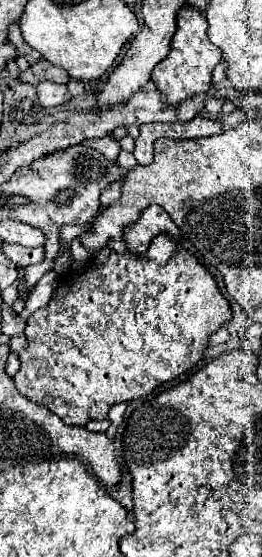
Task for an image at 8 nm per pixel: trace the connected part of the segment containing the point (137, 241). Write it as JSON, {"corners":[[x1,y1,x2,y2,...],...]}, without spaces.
{"corners":[[151,204,143,214,141,218,129,226,125,230,125,242,127,242,127,248,133,252,133,254,143,254,151,240,157,236,157,234,167,234,171,236,175,242,181,240,181,232,179,228,175,226,175,222,169,218,169,214,157,206,157,204]]}

